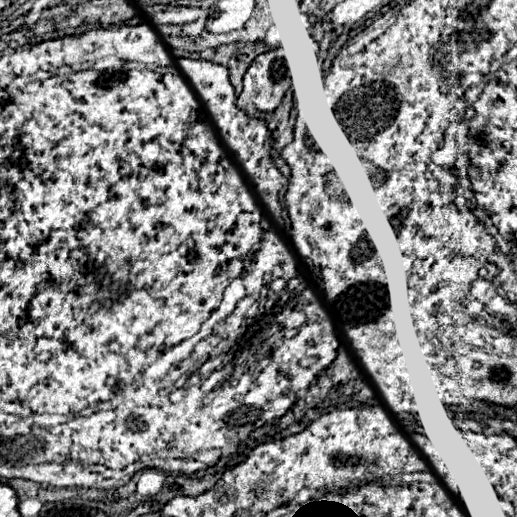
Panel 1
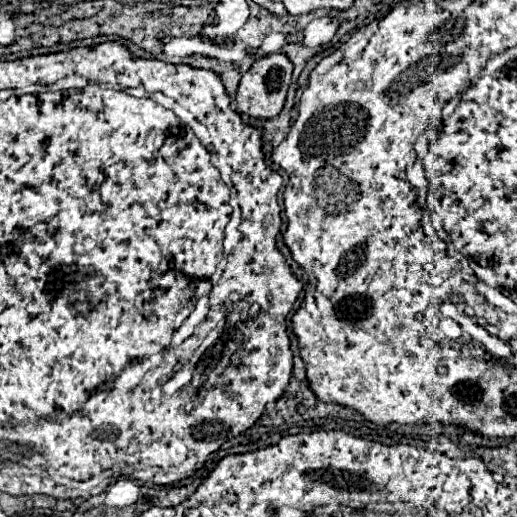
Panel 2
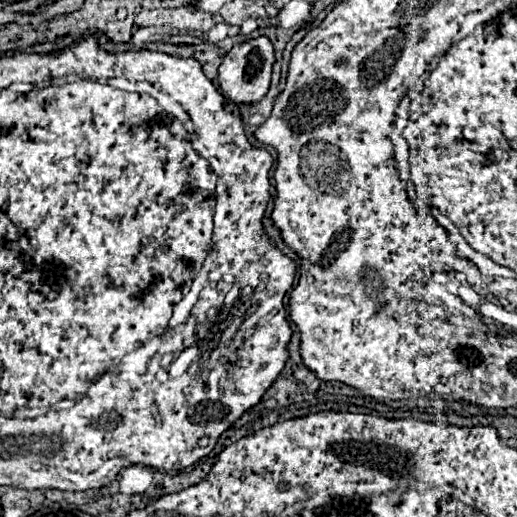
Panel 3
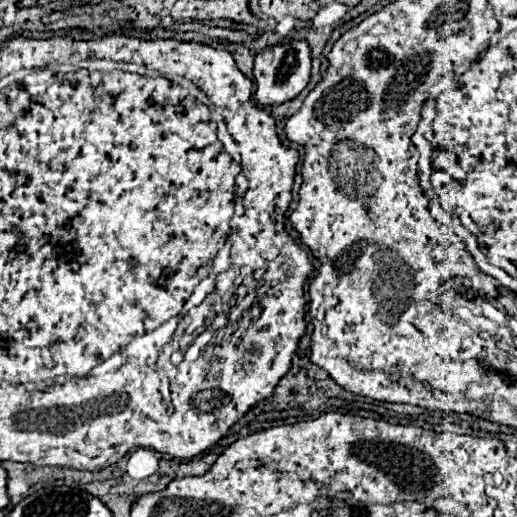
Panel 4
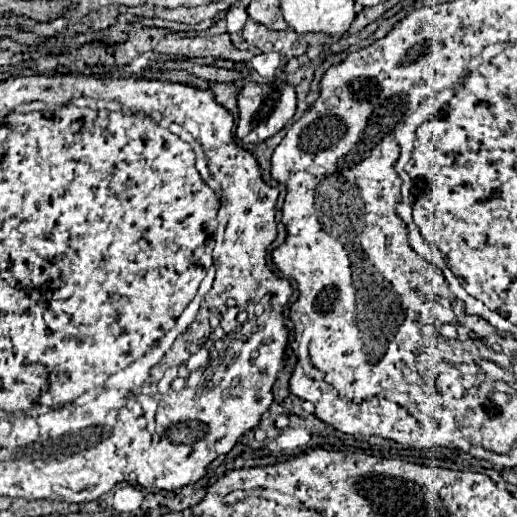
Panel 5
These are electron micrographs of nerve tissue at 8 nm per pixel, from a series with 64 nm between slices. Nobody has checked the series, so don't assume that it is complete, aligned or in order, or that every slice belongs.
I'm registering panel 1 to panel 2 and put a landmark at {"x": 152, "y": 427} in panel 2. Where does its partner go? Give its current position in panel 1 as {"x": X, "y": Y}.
{"x": 178, "y": 419}

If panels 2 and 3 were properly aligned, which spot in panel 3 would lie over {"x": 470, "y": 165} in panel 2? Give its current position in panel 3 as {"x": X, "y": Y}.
{"x": 457, "y": 129}

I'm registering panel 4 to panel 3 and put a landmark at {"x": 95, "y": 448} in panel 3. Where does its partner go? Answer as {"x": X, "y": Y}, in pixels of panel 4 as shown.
{"x": 103, "y": 428}

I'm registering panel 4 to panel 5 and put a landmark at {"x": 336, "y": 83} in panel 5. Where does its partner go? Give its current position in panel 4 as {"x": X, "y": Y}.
{"x": 353, "y": 52}

